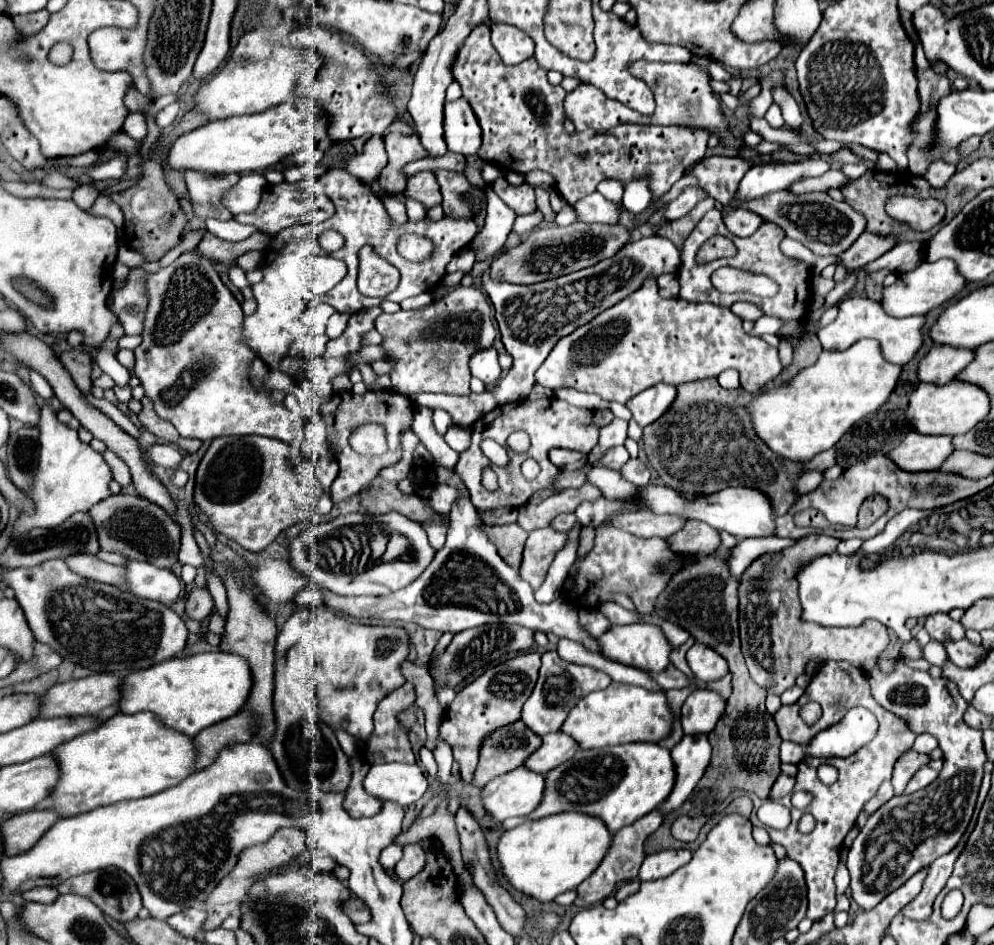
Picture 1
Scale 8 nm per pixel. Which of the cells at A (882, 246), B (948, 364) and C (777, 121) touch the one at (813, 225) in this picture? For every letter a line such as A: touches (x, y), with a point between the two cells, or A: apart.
A: touches (853, 243)
B: apart
C: apart

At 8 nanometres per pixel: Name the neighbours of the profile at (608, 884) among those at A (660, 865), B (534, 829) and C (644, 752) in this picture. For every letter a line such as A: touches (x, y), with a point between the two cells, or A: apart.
A: touches (640, 866)
B: touches (598, 866)
C: touches (636, 820)

